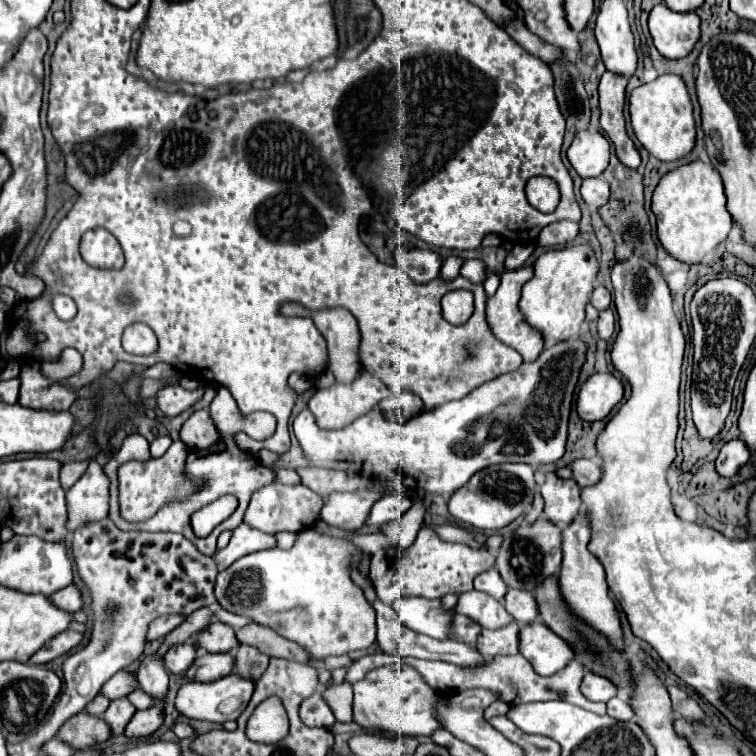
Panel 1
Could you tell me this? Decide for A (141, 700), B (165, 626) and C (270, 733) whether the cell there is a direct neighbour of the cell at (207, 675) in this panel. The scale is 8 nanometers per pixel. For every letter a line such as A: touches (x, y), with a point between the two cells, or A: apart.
A: apart
B: apart
C: apart

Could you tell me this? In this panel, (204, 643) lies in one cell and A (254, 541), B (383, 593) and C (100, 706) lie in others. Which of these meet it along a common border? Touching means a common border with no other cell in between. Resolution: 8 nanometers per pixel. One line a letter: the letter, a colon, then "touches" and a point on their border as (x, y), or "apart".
A: apart
B: apart
C: apart

